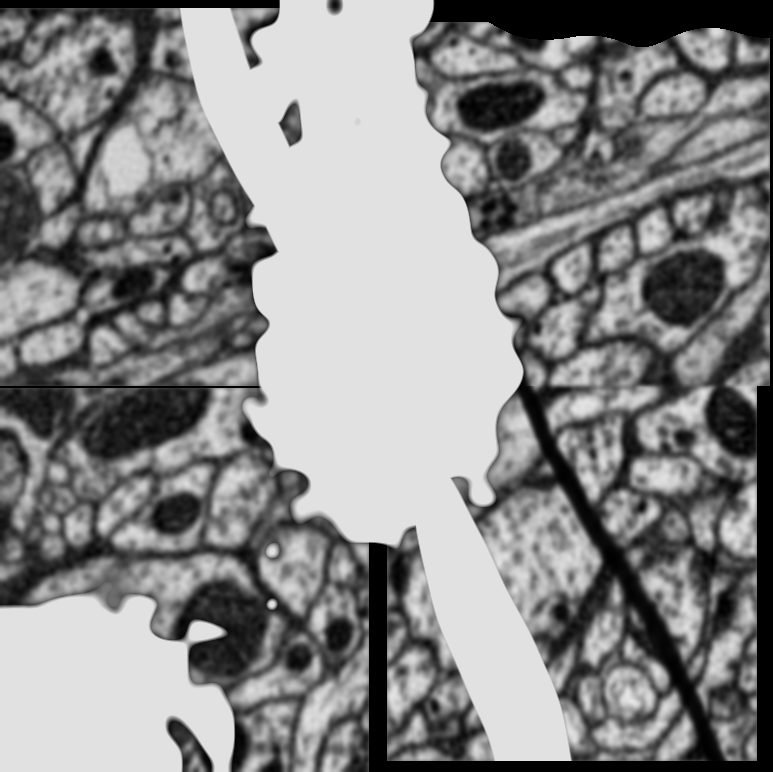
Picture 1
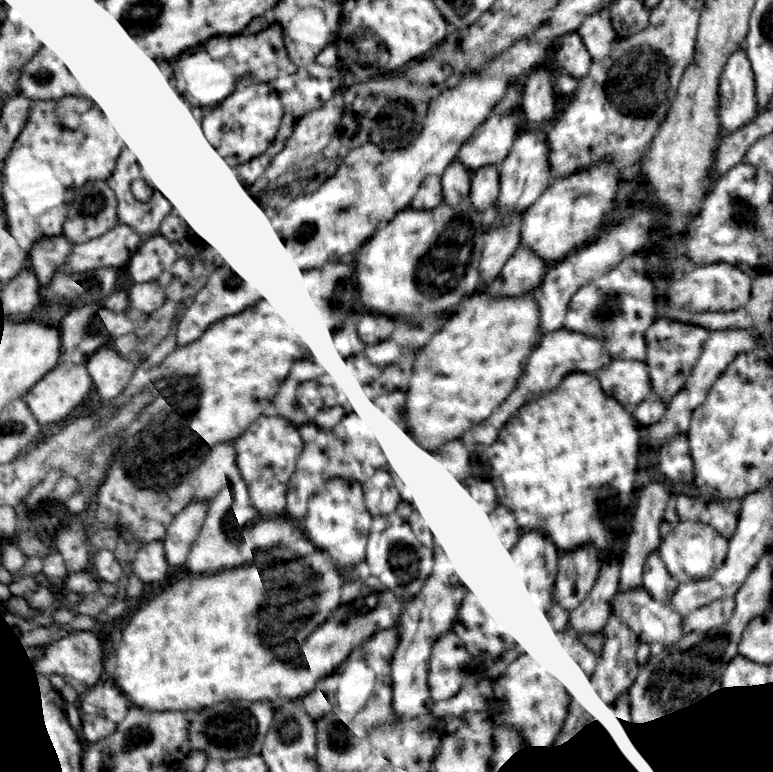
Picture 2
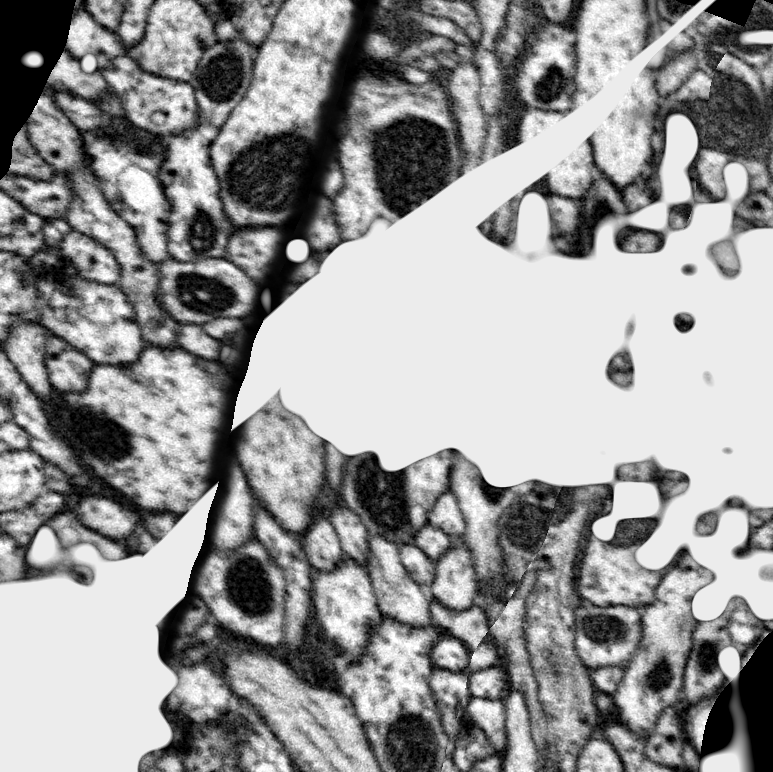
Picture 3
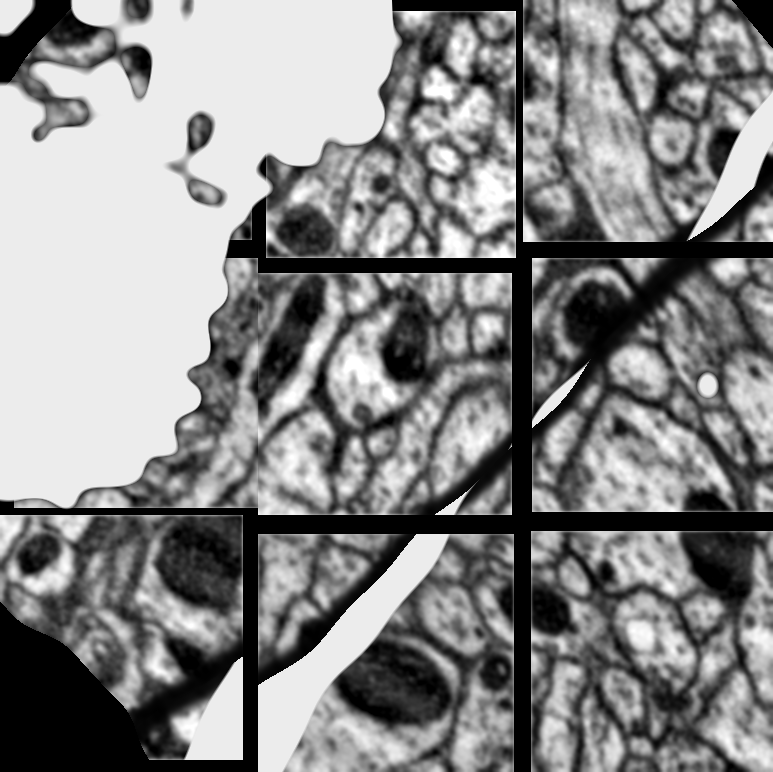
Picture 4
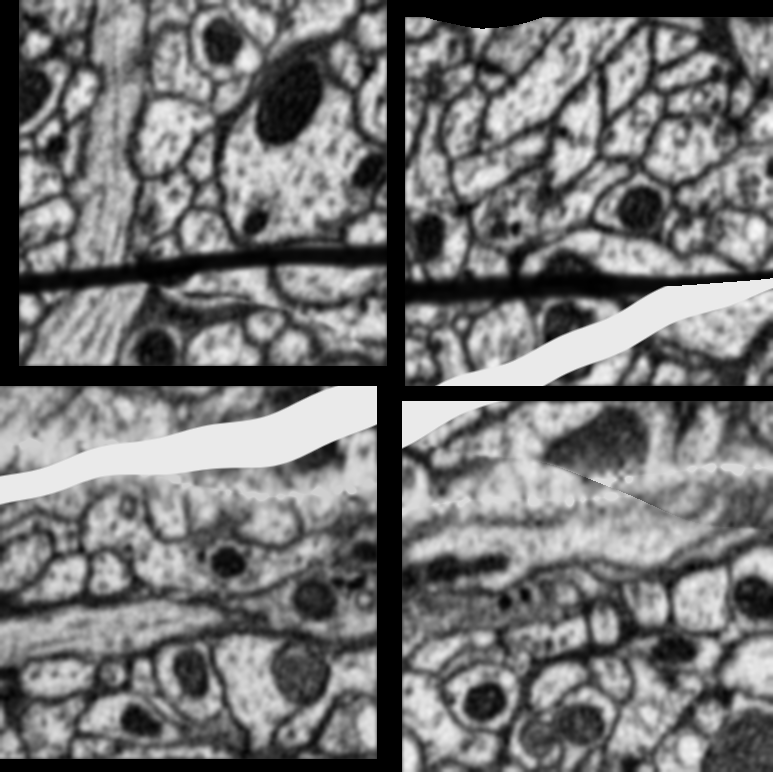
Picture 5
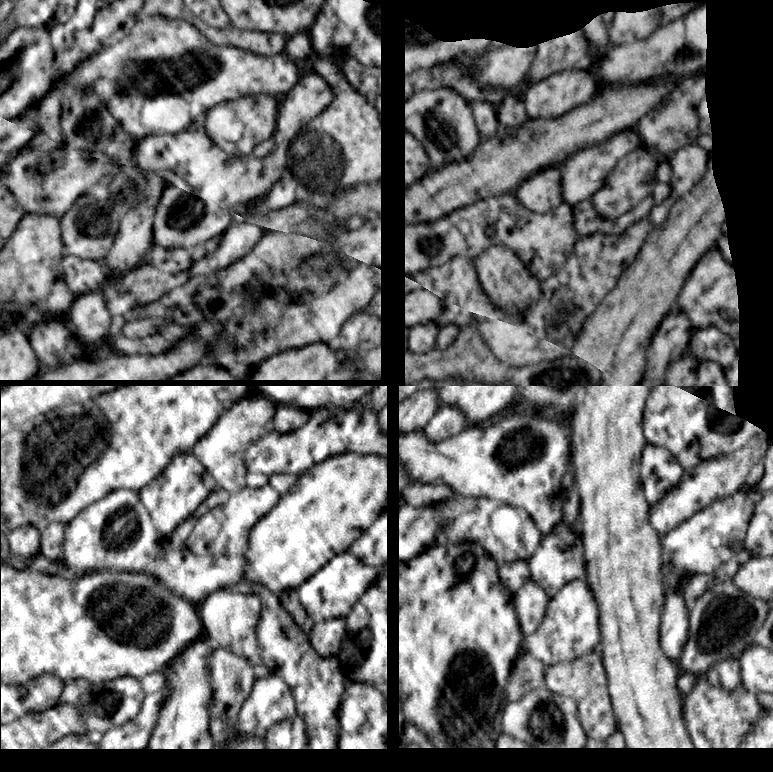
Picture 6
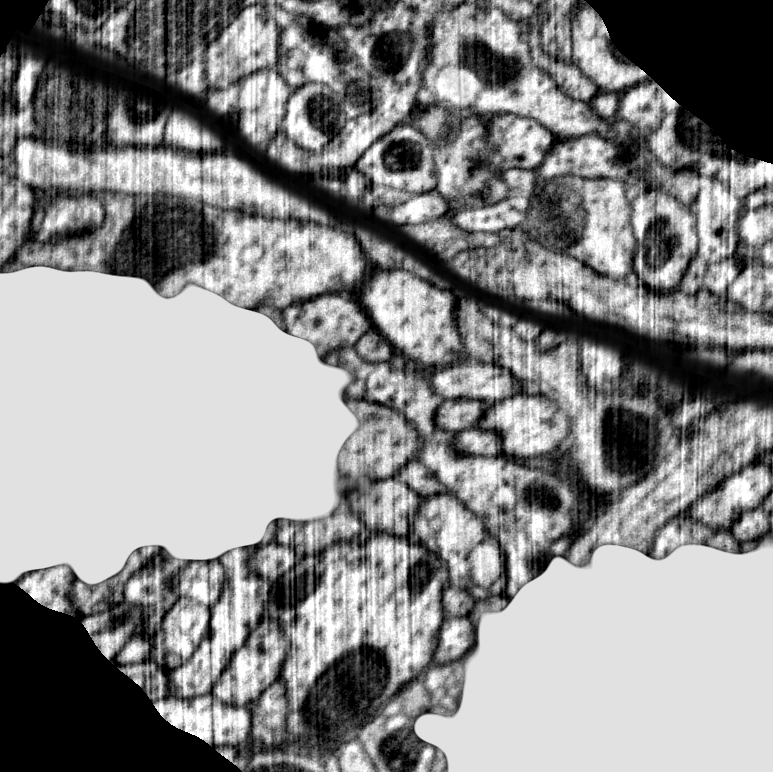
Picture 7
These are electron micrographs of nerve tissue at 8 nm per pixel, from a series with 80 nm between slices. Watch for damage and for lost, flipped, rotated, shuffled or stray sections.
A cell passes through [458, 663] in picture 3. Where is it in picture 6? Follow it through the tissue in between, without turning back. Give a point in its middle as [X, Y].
[504, 280]

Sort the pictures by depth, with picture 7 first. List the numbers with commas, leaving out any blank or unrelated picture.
7, 6, 5, 4, 3, 2, 1

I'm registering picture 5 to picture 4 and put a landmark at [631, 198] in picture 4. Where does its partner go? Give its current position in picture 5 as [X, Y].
[96, 305]

